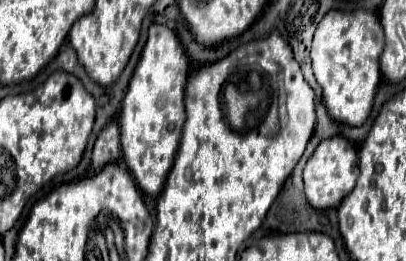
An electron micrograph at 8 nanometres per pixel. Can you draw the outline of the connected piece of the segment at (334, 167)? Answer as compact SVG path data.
M330 137L318 145L304 167L304 191L314 209L332 209L354 189L358 179L358 149L344 137Z

